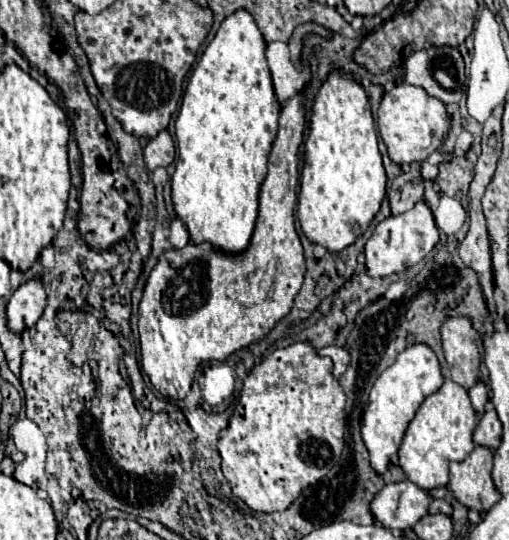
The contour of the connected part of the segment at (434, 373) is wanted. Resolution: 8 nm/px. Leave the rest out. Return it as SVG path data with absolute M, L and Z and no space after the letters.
M418 343L406 347L396 361L376 379L368 407L362 415L362 439L366 443L366 449L370 453L370 465L372 469L382 475L388 465L392 463L392 457L398 453L398 447L402 443L404 431L410 425L412 417L416 415L420 403L440 389L444 377L438 365L436 355L430 351L430 347Z

